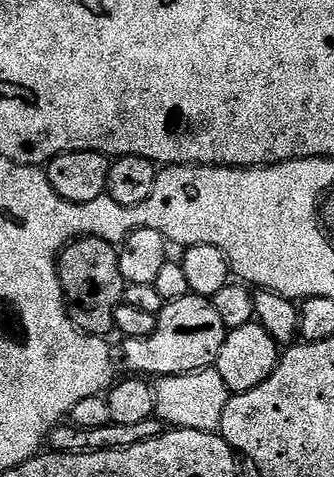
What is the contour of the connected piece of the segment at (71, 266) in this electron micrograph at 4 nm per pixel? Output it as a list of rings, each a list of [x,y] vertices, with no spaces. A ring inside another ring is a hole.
[[[78,238],[64,247],[58,269],[64,301],[68,304],[68,315],[76,327],[88,334],[111,335],[116,330],[116,310],[124,301],[126,285],[120,271],[117,247],[101,238]]]

